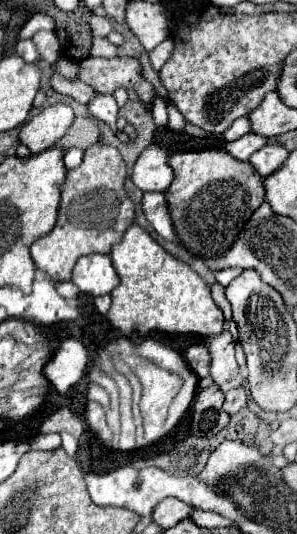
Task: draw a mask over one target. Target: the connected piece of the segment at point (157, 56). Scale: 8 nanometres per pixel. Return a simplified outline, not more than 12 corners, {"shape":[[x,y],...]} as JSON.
{"shape":[[167,38],[151,54],[155,72],[161,72],[163,64],[173,52],[173,40]]}

